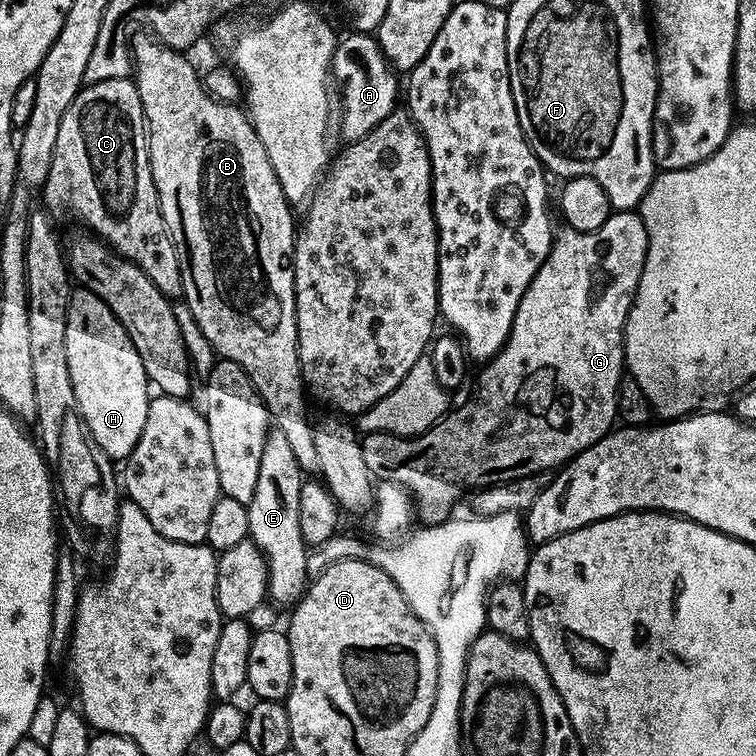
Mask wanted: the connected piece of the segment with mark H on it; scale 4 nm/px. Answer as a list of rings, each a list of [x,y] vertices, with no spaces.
[[[77,287],[69,296],[64,349],[70,382],[74,382],[74,398],[78,398],[92,444],[102,446],[113,462],[127,460],[142,434],[142,426],[146,426],[150,381],[134,342],[130,342],[122,322],[114,318],[114,310],[98,294]]]

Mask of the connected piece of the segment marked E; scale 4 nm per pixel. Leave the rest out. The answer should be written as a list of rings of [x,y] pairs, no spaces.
[[[273,427],[262,448],[262,462],[258,462],[258,482],[254,486],[254,498],[248,503],[248,534],[262,550],[268,563],[268,596],[280,604],[295,605],[304,595],[310,577],[306,570],[306,558],[310,548],[302,538],[302,526],[298,522],[298,494],[302,473],[298,458],[294,458],[286,434]]]

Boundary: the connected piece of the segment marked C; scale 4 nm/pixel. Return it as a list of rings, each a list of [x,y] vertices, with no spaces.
[[[131,79],[103,80],[80,89],[70,102],[70,110],[62,114],[62,126],[58,126],[58,142],[54,146],[54,162],[50,162],[50,174],[42,189],[42,200],[52,210],[69,208],[89,224],[91,231],[103,240],[113,252],[125,256],[137,264],[169,298],[176,298],[184,291],[180,259],[166,222],[162,218],[160,199],[154,186],[152,167],[148,161],[148,133],[144,123],[144,111],[140,95]]]

